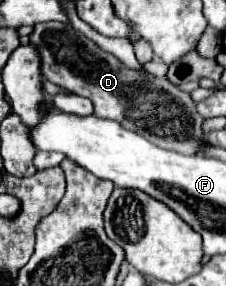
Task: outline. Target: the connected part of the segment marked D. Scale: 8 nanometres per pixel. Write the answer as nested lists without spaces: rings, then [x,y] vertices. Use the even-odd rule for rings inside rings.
[[[40,22],[30,34],[30,44],[40,50],[42,58],[42,76],[60,88],[74,92],[92,100],[94,116],[120,122],[132,132],[148,138],[160,148],[168,148],[182,154],[196,154],[198,142],[204,136],[200,130],[202,116],[196,112],[196,104],[190,100],[190,94],[176,90],[170,82],[160,80],[152,74],[144,76],[134,70],[128,70],[116,56],[100,50],[92,40],[82,32],[64,22]]]

